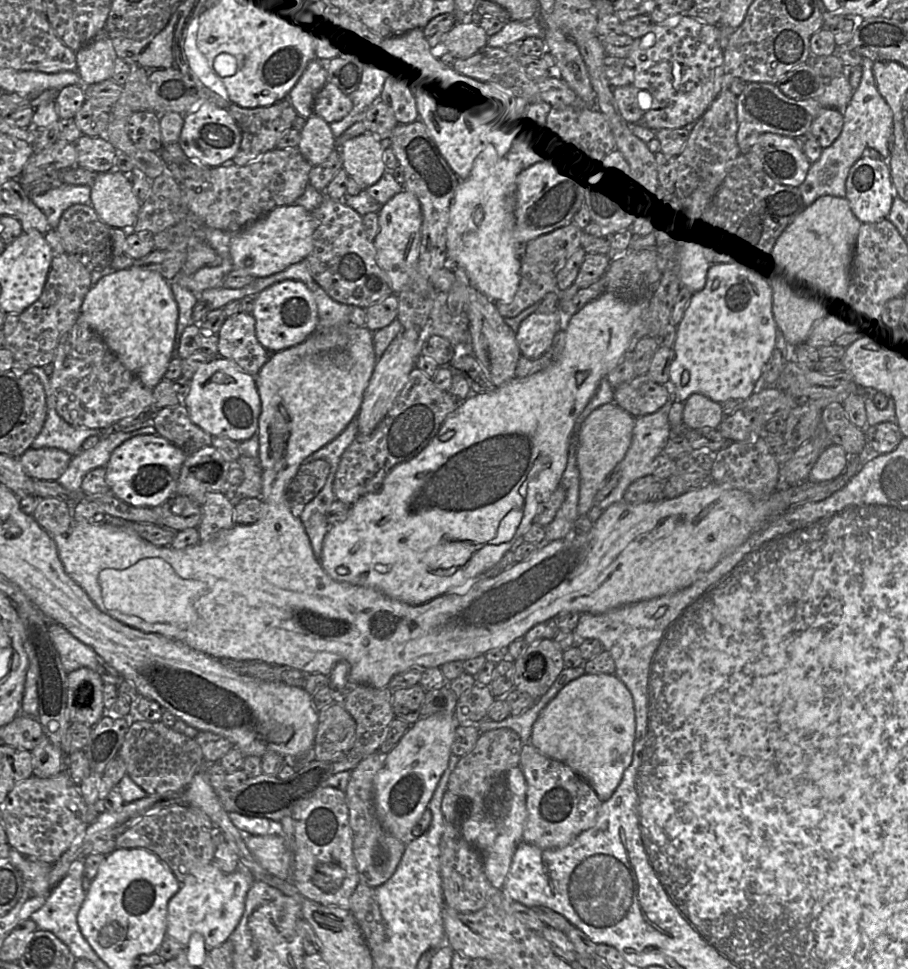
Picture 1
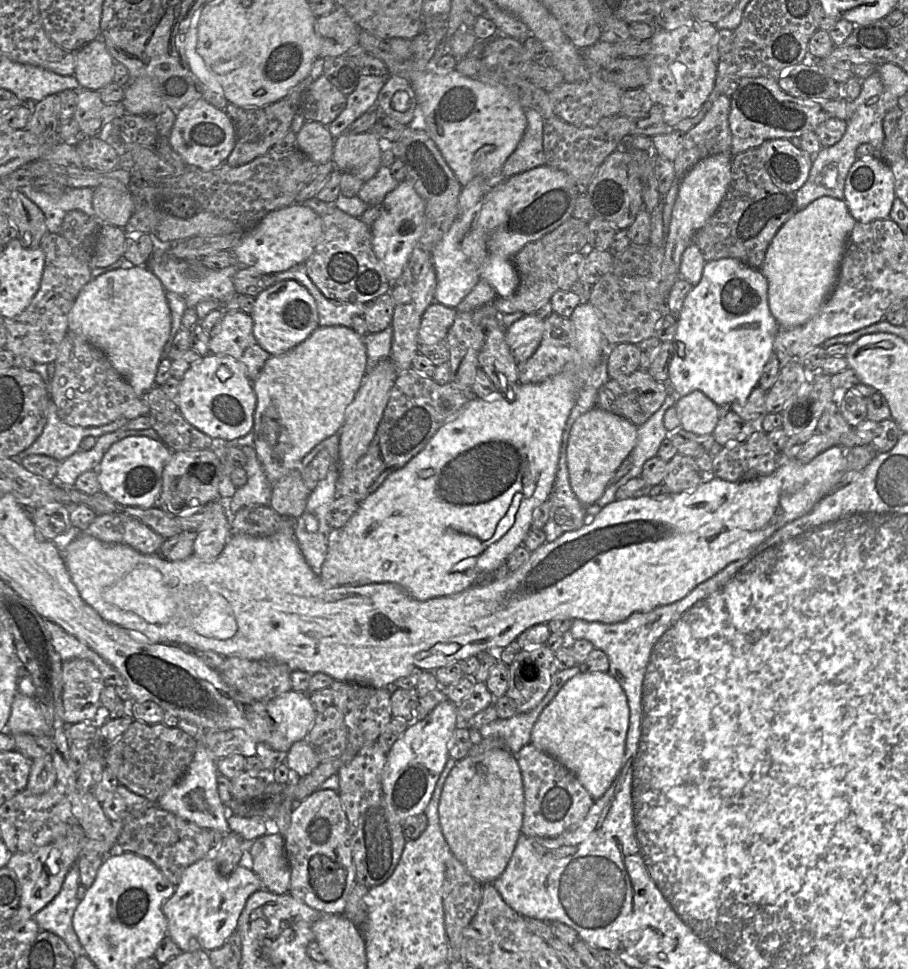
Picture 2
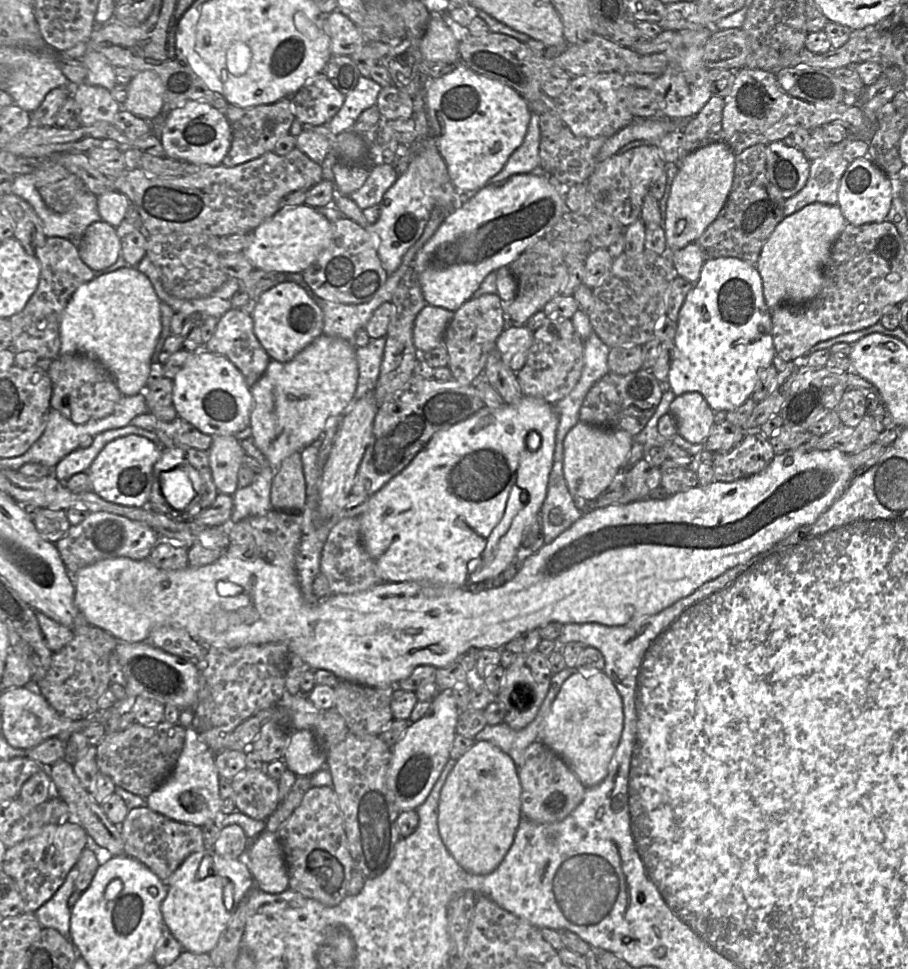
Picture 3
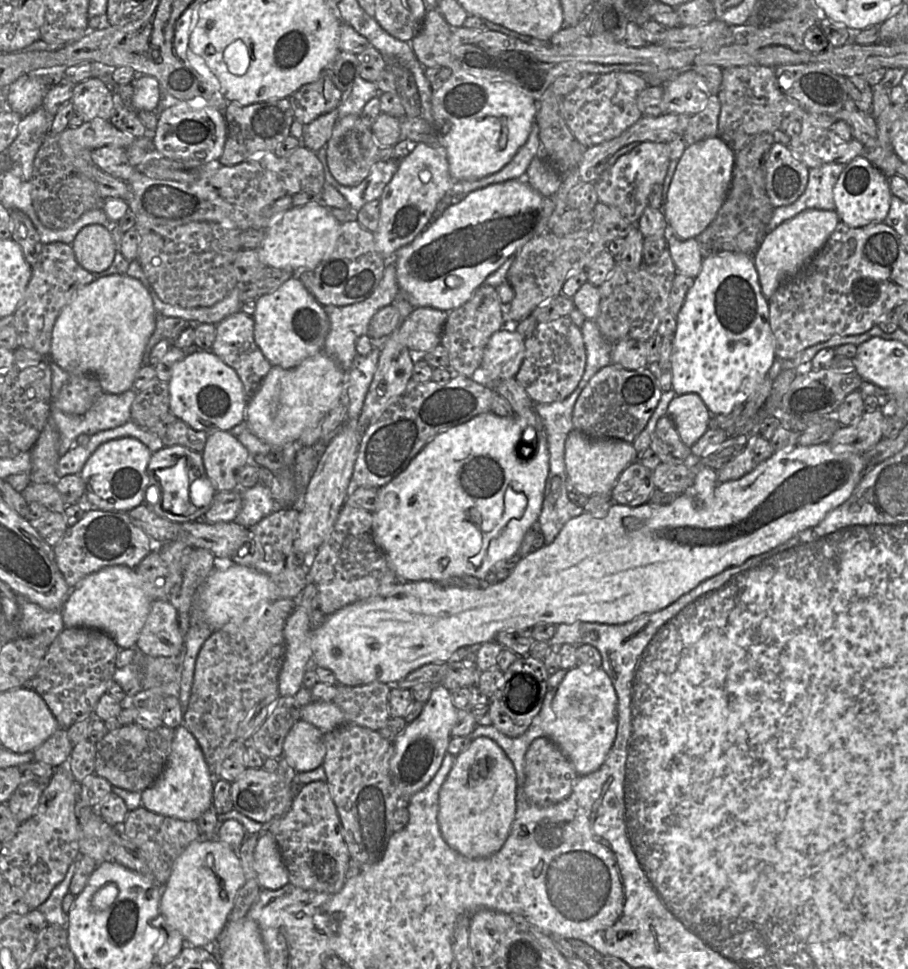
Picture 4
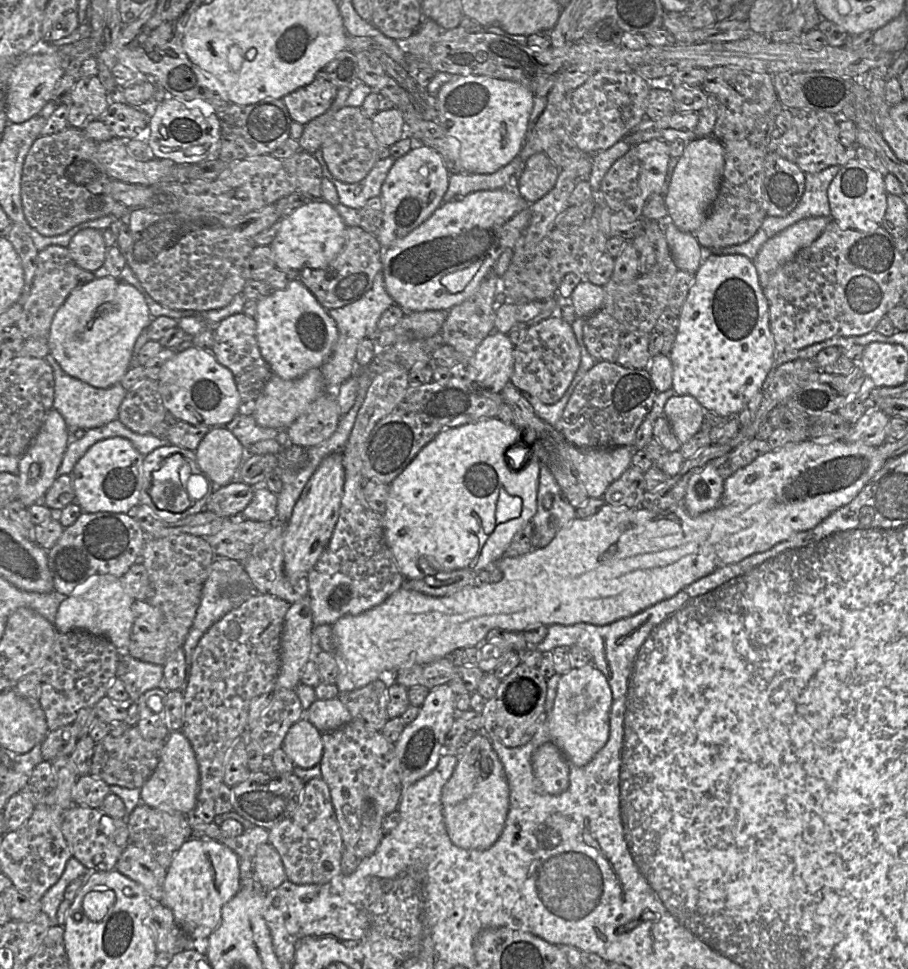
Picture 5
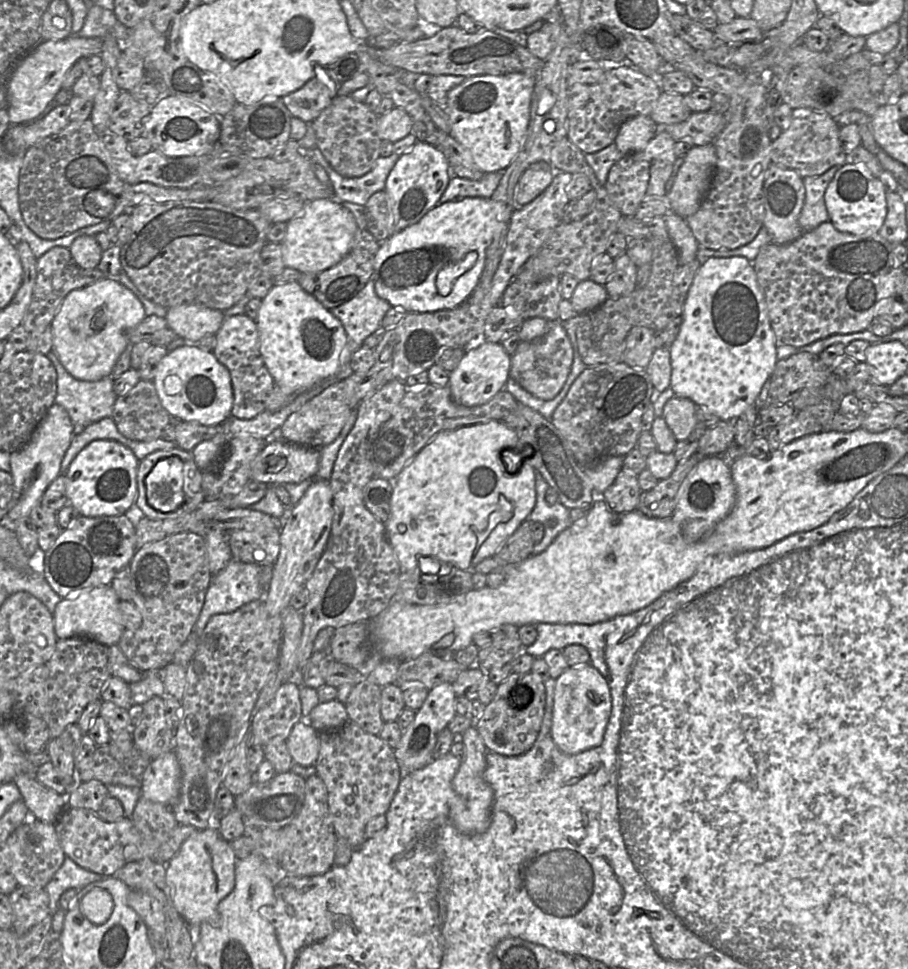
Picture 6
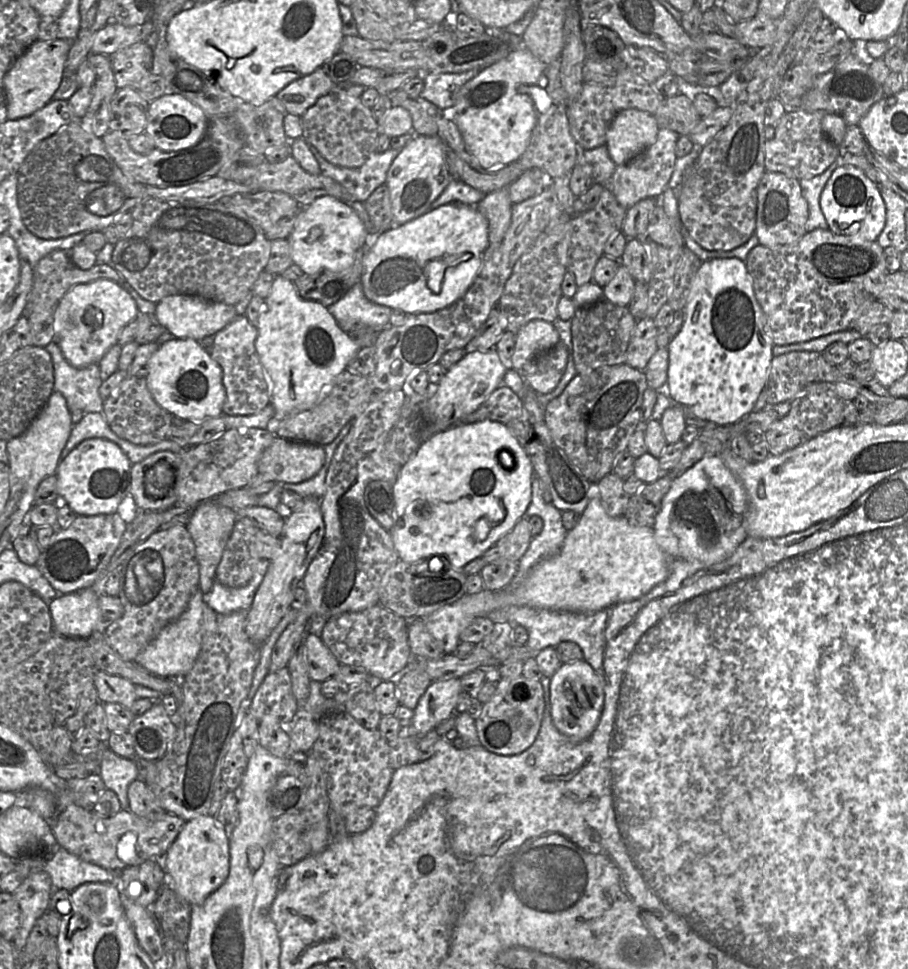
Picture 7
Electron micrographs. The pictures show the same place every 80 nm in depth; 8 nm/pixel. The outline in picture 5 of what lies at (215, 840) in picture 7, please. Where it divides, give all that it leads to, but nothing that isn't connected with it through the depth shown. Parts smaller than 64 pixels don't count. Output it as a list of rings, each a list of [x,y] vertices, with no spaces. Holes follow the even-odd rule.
[[[191,838],[181,846],[167,869],[164,895],[159,902],[172,911],[176,924],[191,940],[208,938],[221,924],[222,907],[240,889],[240,861],[237,854],[217,841]]]

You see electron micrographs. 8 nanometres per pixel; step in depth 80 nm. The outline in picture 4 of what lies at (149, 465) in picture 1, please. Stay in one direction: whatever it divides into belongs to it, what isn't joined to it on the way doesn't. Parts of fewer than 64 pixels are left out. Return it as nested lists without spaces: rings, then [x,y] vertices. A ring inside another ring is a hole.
[[[132,437],[113,439],[101,444],[79,474],[85,484],[85,495],[78,500],[78,505],[85,512],[102,510],[126,513],[143,504],[149,486],[147,467],[151,456],[149,448]]]

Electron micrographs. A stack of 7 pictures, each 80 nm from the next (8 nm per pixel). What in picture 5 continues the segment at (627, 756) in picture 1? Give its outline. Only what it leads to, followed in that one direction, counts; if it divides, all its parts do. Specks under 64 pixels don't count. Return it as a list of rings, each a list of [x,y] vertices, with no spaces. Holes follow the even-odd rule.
[[[596,666],[571,668],[561,675],[552,709],[550,740],[562,751],[571,766],[585,766],[606,744],[611,705],[611,688]]]

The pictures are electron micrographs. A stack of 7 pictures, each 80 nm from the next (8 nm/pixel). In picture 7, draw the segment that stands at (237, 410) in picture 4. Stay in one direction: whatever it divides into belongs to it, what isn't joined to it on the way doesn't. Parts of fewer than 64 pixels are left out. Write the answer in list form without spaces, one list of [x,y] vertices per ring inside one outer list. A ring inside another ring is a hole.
[[[174,338],[162,344],[148,361],[145,377],[147,388],[155,402],[173,417],[184,421],[203,421],[221,417],[226,392],[222,369],[191,338]]]

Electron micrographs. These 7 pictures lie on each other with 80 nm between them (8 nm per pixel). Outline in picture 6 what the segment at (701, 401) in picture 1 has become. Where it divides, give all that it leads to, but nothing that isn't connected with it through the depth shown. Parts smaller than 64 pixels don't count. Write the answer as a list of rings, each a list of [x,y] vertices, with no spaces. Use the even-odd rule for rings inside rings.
[[[672,397],[663,408],[662,418],[677,441],[688,439],[698,424],[697,405],[688,398]]]

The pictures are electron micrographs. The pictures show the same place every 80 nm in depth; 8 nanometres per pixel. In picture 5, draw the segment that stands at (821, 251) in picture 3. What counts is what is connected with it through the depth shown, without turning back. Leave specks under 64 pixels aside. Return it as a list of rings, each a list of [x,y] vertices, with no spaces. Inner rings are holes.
[[[831,216],[802,219],[763,244],[754,259],[762,289],[780,266],[791,260],[801,249],[811,245],[822,234],[830,220]]]

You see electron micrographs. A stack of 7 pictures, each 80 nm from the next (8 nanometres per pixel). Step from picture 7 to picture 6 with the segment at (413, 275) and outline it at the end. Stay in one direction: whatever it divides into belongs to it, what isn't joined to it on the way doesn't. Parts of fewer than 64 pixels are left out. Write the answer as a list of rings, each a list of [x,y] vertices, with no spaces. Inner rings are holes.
[[[466,197],[466,198],[462,198],[459,200],[453,200],[453,201],[445,202],[443,204],[438,204],[437,206],[432,208],[425,216],[423,216],[417,223],[410,225],[410,226],[406,227],[404,230],[391,235],[388,239],[386,239],[385,241],[383,241],[380,244],[380,247],[379,247],[379,249],[375,255],[375,258],[374,258],[374,270],[373,270],[372,277],[370,279],[370,280],[373,280],[373,282],[374,282],[375,292],[376,292],[377,296],[380,297],[381,299],[387,301],[391,305],[391,307],[396,307],[398,309],[402,309],[407,313],[437,312],[439,310],[450,310],[450,309],[453,309],[453,308],[461,305],[472,295],[472,293],[474,292],[474,290],[476,289],[476,287],[479,284],[480,278],[481,278],[482,273],[483,273],[484,268],[485,268],[486,253],[487,253],[487,249],[489,248],[489,246],[492,244],[492,242],[494,240],[500,240],[501,236],[505,237],[505,242],[506,242],[506,234],[508,231],[508,226],[510,223],[512,212],[513,212],[513,209],[511,207],[507,206],[505,203],[494,201],[491,198]]]

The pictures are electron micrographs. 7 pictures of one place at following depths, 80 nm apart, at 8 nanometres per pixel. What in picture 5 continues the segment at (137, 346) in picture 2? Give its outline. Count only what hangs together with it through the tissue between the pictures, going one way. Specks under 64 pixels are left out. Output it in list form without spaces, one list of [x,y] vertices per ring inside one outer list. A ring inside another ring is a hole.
[[[95,277],[71,291],[55,313],[48,335],[49,352],[68,375],[97,388],[120,383],[129,369],[135,342],[152,321],[144,296],[131,284],[113,277]]]

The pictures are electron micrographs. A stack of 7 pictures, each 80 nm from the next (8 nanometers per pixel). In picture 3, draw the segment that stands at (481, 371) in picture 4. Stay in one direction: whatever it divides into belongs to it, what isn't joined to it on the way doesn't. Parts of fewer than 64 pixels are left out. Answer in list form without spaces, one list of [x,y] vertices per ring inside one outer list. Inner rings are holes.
[[[513,325],[504,329],[495,342],[495,350],[502,361],[514,372],[525,364],[533,344],[534,332],[525,325]]]

